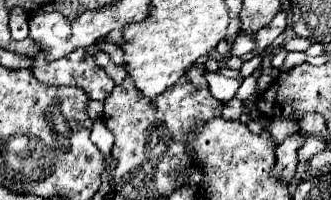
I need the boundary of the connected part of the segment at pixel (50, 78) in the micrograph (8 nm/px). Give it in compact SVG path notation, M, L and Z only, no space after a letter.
M84 49L72 51L58 61L46 61L46 55L40 53L34 57L32 73L46 85L76 85L94 101L104 101L114 89L114 81Z

